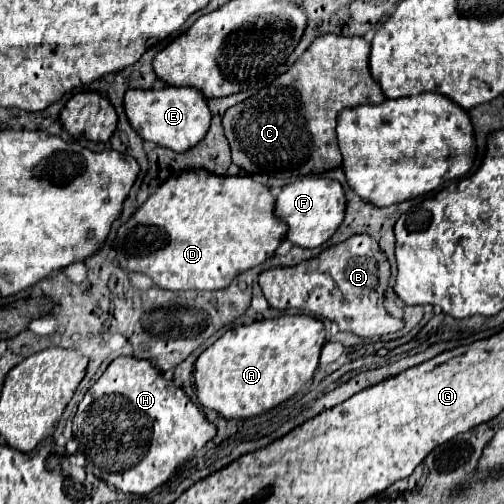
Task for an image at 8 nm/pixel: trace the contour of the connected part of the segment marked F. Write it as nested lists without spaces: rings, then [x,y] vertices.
[[[305,177],[295,183],[289,183],[281,189],[275,201],[275,215],[289,225],[287,239],[293,245],[307,249],[315,249],[327,243],[335,235],[335,231],[343,225],[345,211],[347,211],[347,197],[343,185],[327,177]]]

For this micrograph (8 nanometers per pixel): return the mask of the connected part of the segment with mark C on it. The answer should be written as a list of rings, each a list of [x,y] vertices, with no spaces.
[[[327,33],[317,37],[295,65],[257,95],[231,107],[223,117],[233,163],[265,183],[269,177],[293,179],[341,167],[335,123],[343,109],[377,105],[385,95],[369,71],[371,43],[363,37]]]

